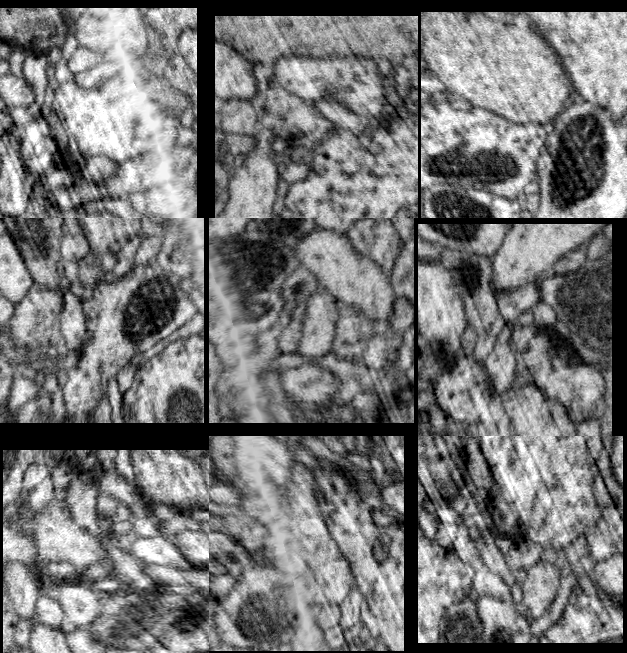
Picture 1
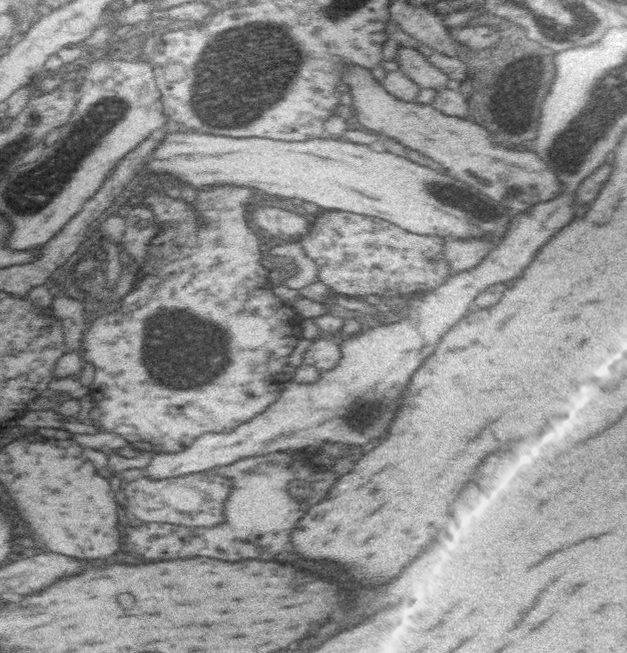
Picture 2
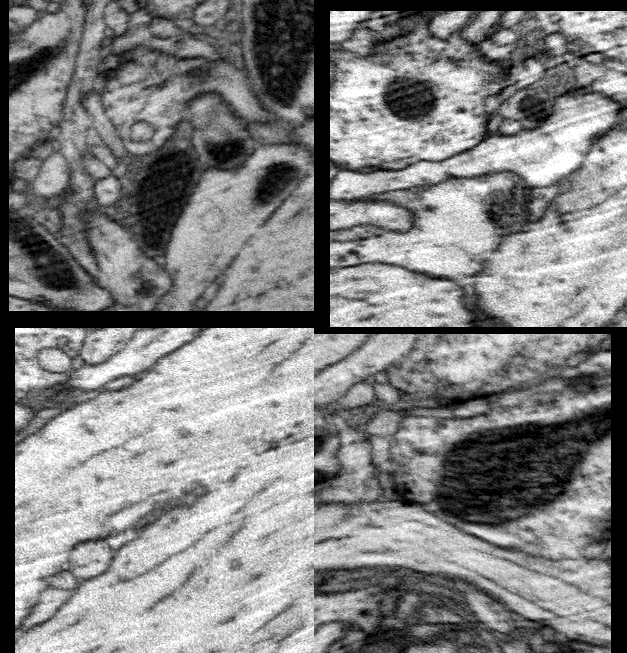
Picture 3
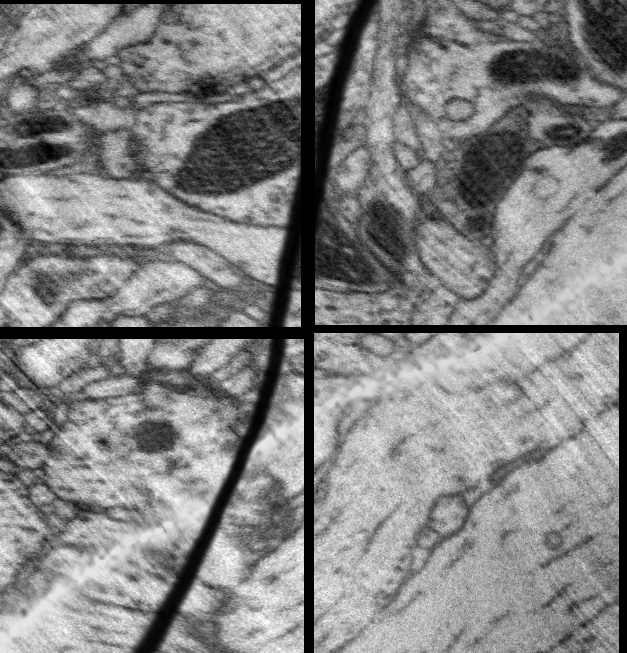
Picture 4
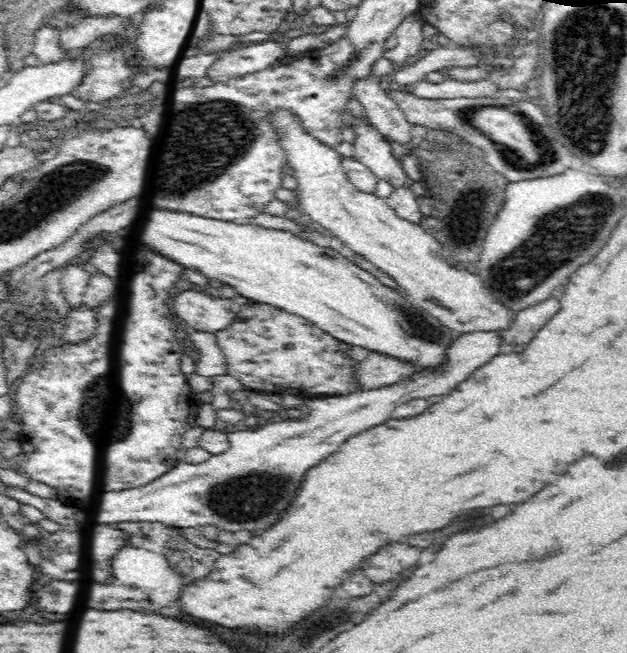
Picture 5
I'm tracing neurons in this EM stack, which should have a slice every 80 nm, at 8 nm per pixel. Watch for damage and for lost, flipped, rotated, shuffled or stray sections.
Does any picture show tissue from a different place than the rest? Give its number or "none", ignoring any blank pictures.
1

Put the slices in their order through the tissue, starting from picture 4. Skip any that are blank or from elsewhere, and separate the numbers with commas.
4, 3, 2, 5

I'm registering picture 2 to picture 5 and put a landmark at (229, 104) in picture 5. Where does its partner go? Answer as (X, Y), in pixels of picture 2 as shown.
(266, 31)

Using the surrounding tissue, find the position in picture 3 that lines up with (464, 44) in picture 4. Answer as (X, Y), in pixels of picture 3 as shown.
(148, 61)

